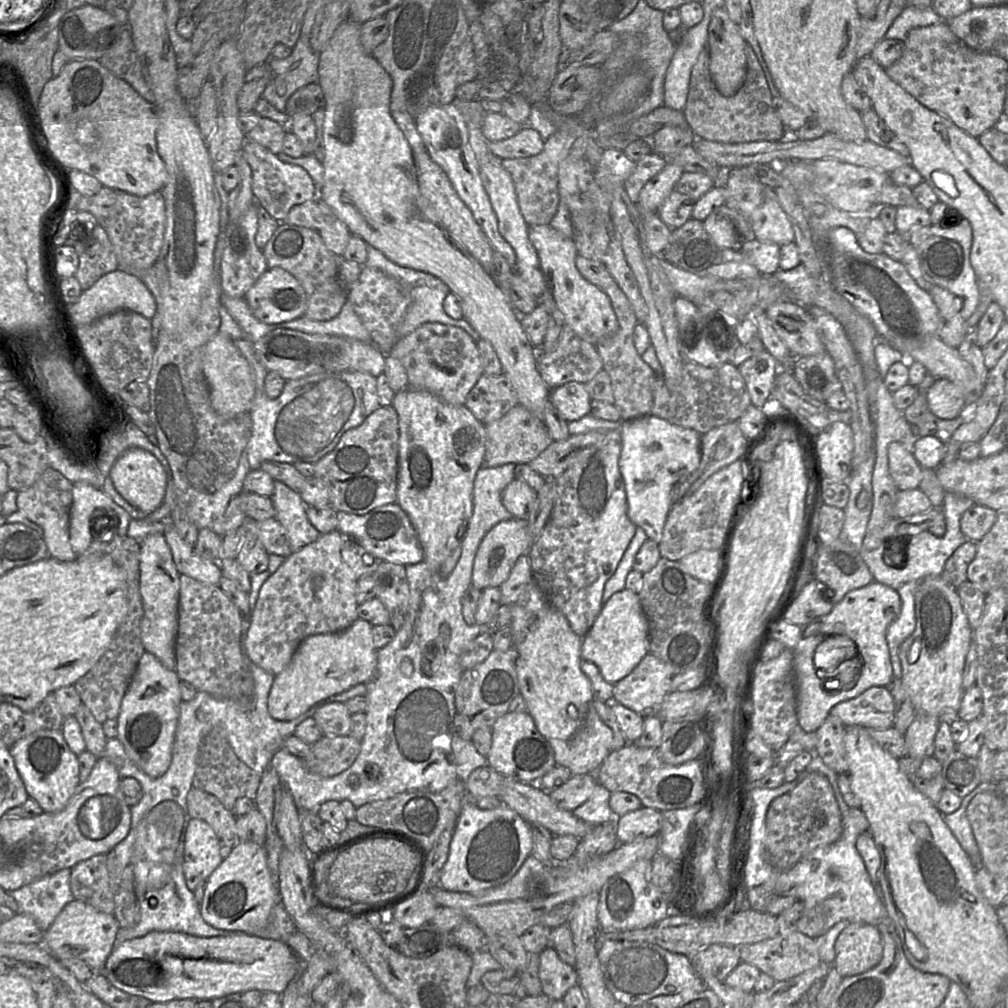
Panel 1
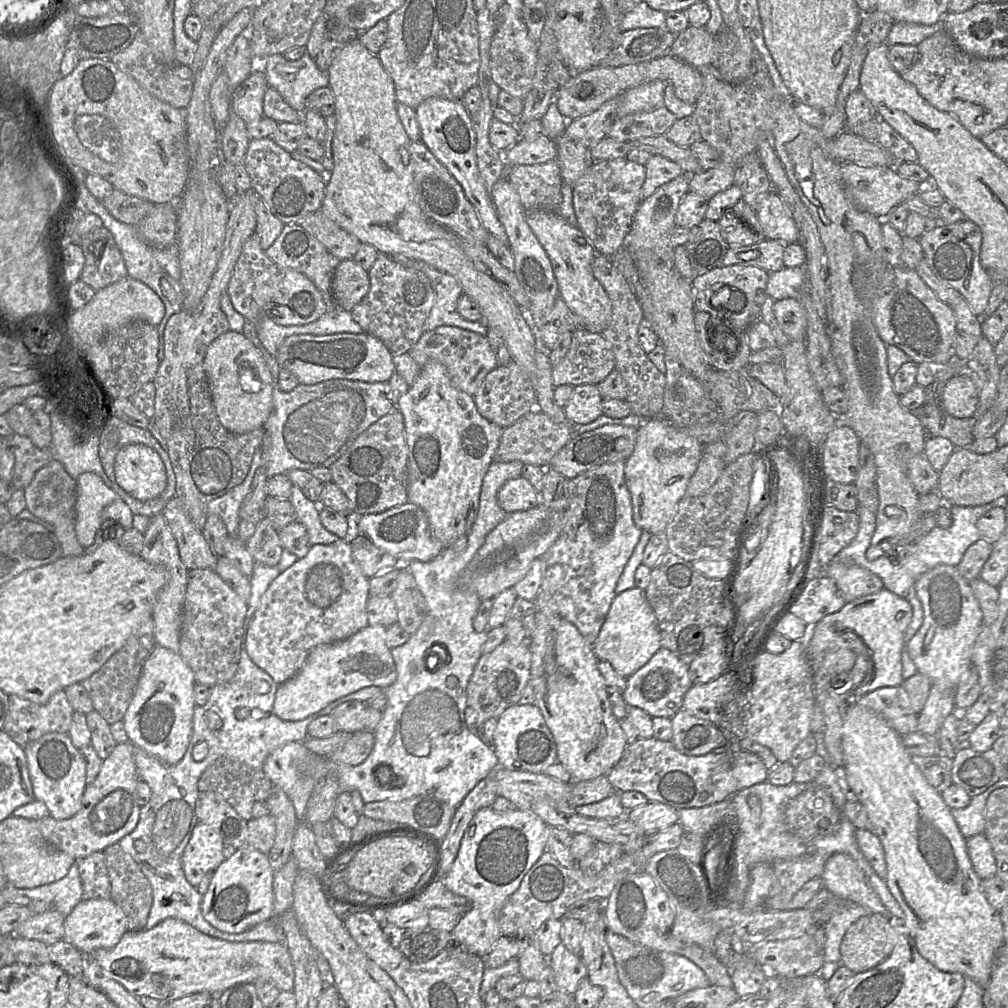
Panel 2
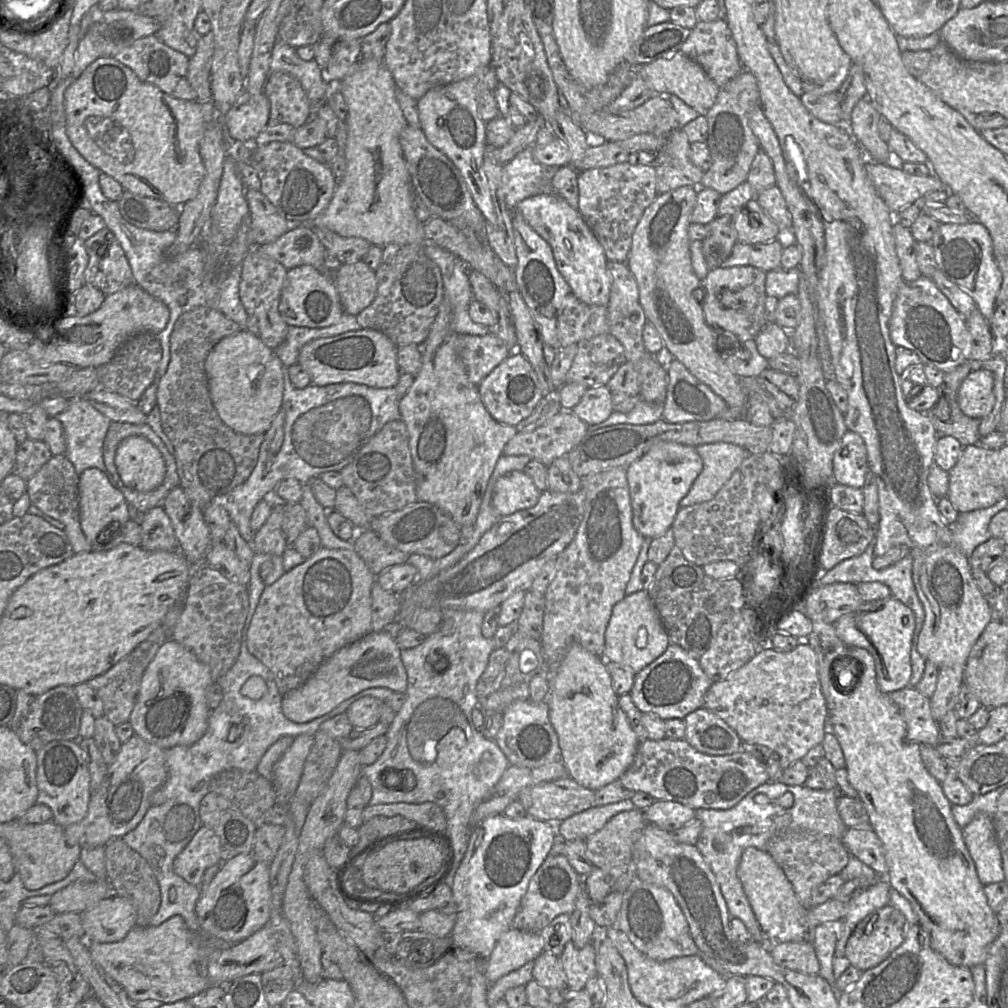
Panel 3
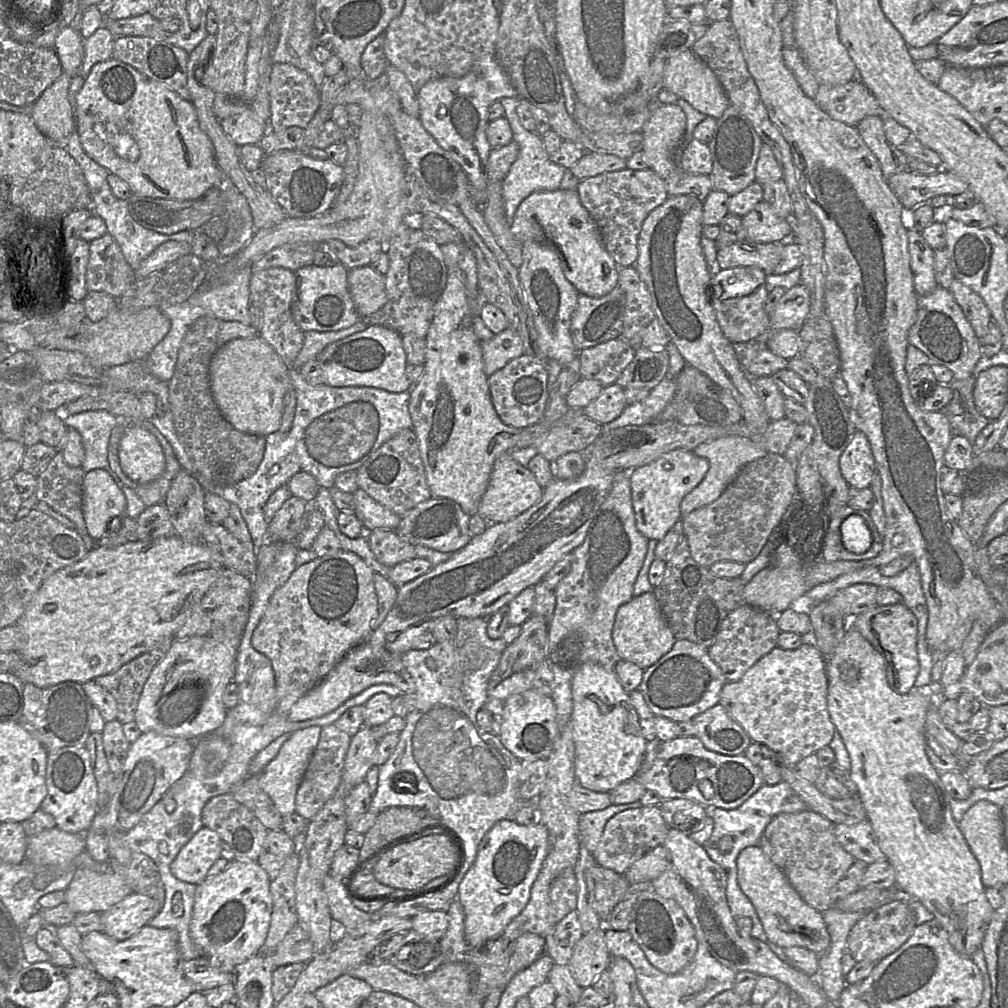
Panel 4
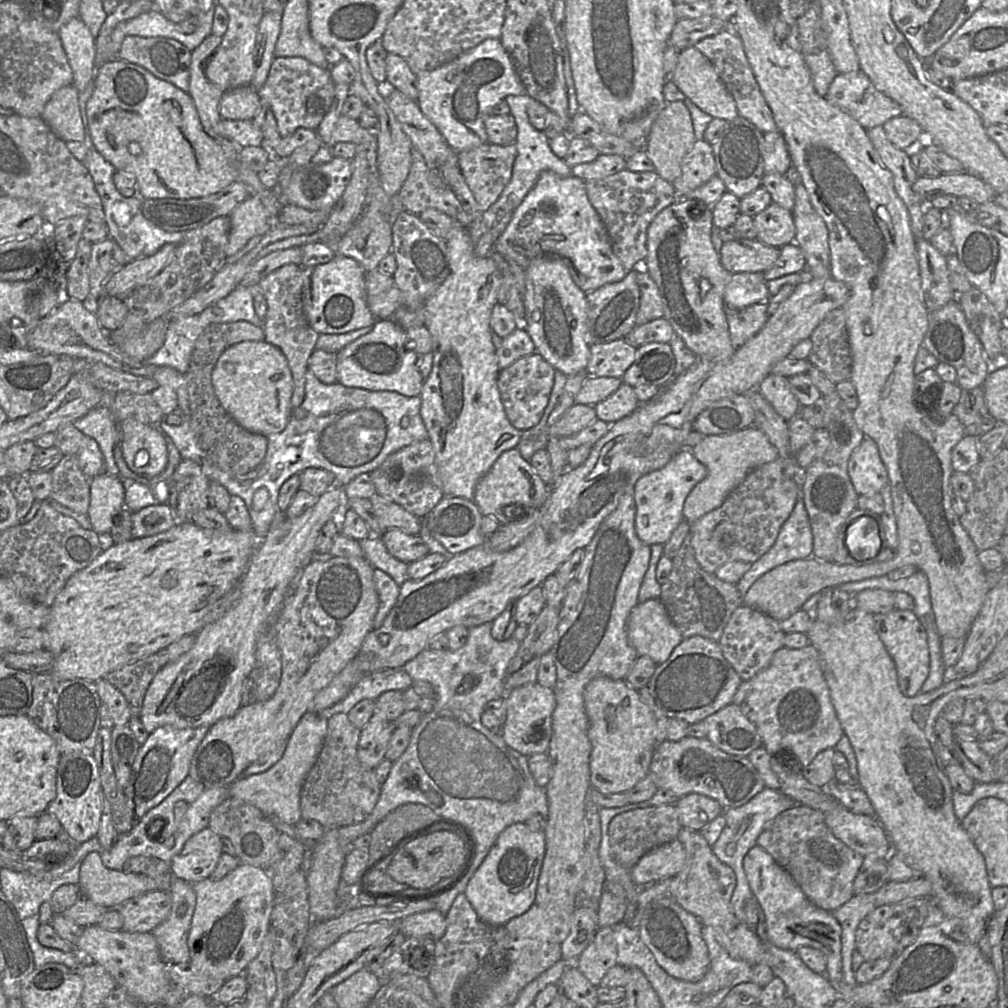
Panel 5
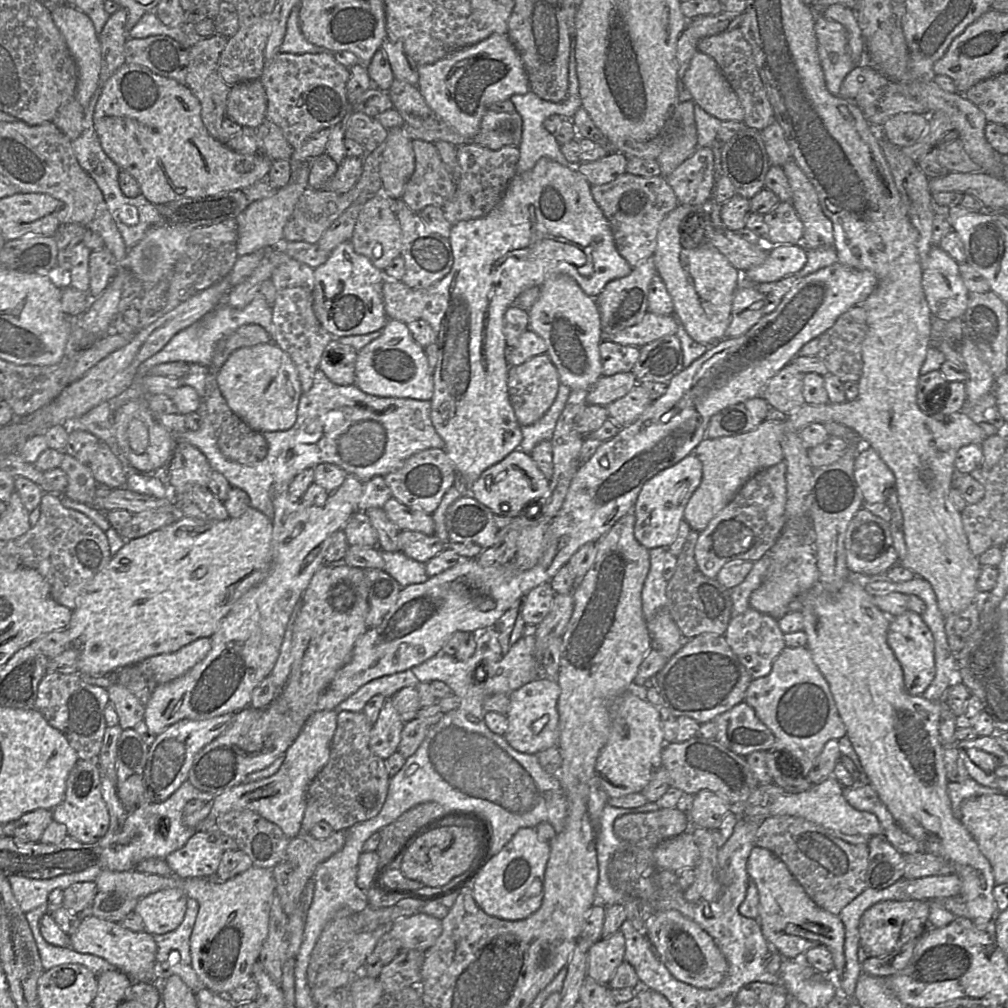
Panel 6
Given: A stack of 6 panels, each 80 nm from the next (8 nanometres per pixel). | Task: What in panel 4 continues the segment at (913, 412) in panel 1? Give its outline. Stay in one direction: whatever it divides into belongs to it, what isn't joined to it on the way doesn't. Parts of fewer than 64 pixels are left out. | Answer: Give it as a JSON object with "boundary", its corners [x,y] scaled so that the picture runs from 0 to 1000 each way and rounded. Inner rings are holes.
{"boundary":[[[968,372],[954,377],[945,376],[941,381],[945,394],[933,408],[939,414],[946,432],[956,433],[964,439],[983,418],[967,403],[965,394],[967,378]]]}

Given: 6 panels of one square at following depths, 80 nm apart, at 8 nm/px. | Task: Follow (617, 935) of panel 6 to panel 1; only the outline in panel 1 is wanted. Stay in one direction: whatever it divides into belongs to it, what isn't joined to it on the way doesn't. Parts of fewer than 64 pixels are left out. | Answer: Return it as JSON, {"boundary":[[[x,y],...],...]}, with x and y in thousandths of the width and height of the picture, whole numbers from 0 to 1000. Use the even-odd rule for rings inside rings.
{"boundary":[[[548,939],[536,945],[535,970],[539,986],[547,992],[557,992],[573,973],[573,965],[569,958],[558,953]]]}

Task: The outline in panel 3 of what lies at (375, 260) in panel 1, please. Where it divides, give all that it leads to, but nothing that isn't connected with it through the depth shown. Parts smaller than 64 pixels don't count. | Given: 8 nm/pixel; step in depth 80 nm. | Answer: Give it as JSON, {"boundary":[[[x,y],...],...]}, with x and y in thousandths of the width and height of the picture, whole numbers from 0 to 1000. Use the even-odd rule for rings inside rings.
{"boundary":[[[422,241],[422,250],[438,269],[440,297],[447,308],[446,325],[454,331],[482,333],[487,330],[486,325],[471,320],[465,313],[469,291],[463,263],[446,249],[429,241]]]}

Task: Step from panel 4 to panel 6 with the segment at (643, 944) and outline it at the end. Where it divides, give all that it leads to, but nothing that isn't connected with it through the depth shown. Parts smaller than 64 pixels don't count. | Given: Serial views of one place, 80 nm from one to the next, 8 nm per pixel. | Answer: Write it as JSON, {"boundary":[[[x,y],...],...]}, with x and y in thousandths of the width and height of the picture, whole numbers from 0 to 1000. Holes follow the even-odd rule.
{"boundary":[[[674,904],[650,905],[640,915],[640,926],[655,952],[671,971],[691,980],[707,981],[719,970],[722,955],[708,932]]]}

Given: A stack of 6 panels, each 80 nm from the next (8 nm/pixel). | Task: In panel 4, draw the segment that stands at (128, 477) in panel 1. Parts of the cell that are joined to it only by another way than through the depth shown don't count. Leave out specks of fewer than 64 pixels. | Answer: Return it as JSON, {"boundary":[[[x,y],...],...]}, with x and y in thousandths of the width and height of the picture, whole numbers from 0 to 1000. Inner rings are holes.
{"boundary":[[[134,421],[124,423],[117,444],[122,468],[137,480],[157,475],[164,465],[164,453],[156,435]]]}

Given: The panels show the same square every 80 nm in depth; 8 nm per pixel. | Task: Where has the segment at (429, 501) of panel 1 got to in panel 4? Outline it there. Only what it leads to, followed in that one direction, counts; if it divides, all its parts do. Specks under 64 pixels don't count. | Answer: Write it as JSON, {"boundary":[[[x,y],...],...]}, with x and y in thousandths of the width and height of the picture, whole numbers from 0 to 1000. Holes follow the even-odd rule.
{"boundary":[[[446,266],[443,271],[443,280],[441,287],[436,297],[431,302],[430,314],[427,320],[425,330],[422,334],[423,350],[422,359],[420,361],[420,372],[414,379],[414,381],[409,382],[409,385],[405,388],[407,390],[405,407],[410,421],[409,427],[411,428],[415,437],[417,452],[421,461],[424,480],[426,482],[429,494],[447,495],[455,500],[459,507],[465,512],[470,512],[474,510],[476,497],[484,483],[491,456],[501,448],[507,447],[509,445],[514,445],[512,444],[512,439],[515,436],[515,431],[517,430],[516,428],[513,428],[512,424],[505,423],[498,419],[488,401],[487,392],[484,384],[484,373],[480,369],[480,360],[476,337],[471,332],[469,327],[470,316],[475,313],[476,308],[480,302],[481,299],[478,297],[476,291],[475,296],[466,297],[456,267]]]}

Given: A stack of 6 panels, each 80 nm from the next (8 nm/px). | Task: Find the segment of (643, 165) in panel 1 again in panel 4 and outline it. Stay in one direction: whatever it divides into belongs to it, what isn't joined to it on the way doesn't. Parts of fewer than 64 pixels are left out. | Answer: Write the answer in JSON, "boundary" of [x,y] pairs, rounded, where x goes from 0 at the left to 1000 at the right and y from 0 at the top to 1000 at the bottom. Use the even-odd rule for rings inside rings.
{"boundary":[[[677,147],[672,154],[672,167],[660,179],[662,190],[664,194],[688,193],[691,194],[693,198],[697,199],[702,194],[702,192],[707,188],[706,181],[702,174],[697,174],[697,173],[688,174],[678,171],[674,166],[674,153],[676,150]]]}

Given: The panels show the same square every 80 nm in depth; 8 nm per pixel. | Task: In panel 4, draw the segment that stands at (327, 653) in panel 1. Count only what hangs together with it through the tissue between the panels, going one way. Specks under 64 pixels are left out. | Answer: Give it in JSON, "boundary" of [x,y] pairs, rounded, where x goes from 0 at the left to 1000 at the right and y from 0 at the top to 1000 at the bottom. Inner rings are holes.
{"boundary":[[[362,636],[346,646],[317,678],[300,690],[289,701],[286,712],[289,715],[301,716],[319,711],[347,692],[374,679],[387,679],[404,689],[413,689],[413,677],[400,661],[398,651],[386,647],[378,640],[369,640]]]}

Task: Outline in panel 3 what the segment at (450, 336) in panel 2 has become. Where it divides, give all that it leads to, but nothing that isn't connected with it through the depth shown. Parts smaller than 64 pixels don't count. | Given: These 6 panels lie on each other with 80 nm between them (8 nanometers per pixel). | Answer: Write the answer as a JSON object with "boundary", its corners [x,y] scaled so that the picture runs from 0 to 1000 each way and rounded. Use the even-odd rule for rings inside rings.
{"boundary":[[[489,330],[482,333],[454,331],[451,345],[465,377],[473,383],[508,350]]]}

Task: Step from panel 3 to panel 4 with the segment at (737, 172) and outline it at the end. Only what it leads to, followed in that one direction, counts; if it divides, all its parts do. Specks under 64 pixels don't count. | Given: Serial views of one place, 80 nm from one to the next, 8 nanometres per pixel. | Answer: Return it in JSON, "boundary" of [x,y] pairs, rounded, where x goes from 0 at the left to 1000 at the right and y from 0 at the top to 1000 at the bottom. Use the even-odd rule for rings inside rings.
{"boundary":[[[724,103],[716,115],[710,119],[710,127],[702,142],[707,159],[703,177],[707,188],[720,190],[726,194],[749,181],[749,167],[757,141],[744,120]]]}

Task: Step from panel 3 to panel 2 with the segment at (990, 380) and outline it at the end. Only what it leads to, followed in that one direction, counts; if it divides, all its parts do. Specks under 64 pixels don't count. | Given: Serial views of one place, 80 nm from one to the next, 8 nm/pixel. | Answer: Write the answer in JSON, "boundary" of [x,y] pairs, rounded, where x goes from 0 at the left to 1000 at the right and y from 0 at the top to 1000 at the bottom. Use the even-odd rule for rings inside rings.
{"boundary":[[[947,373],[937,383],[935,404],[947,415],[970,413],[971,390],[961,373]]]}

